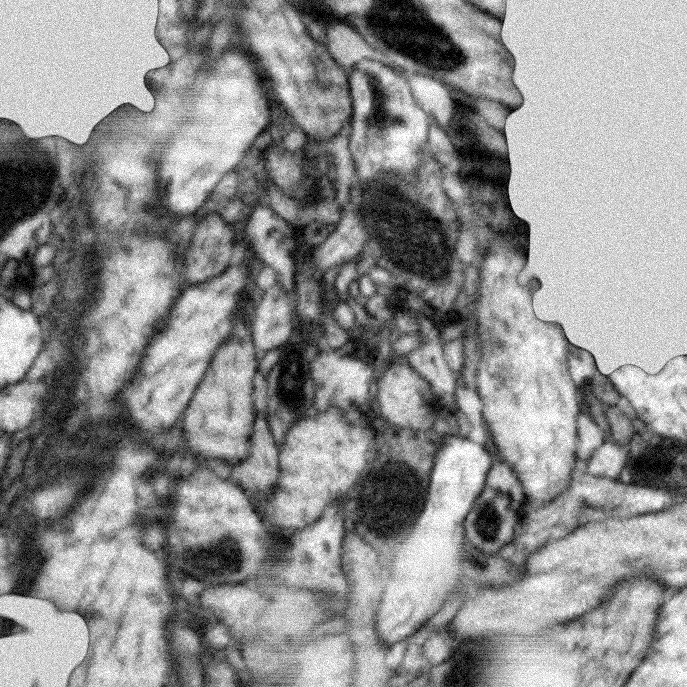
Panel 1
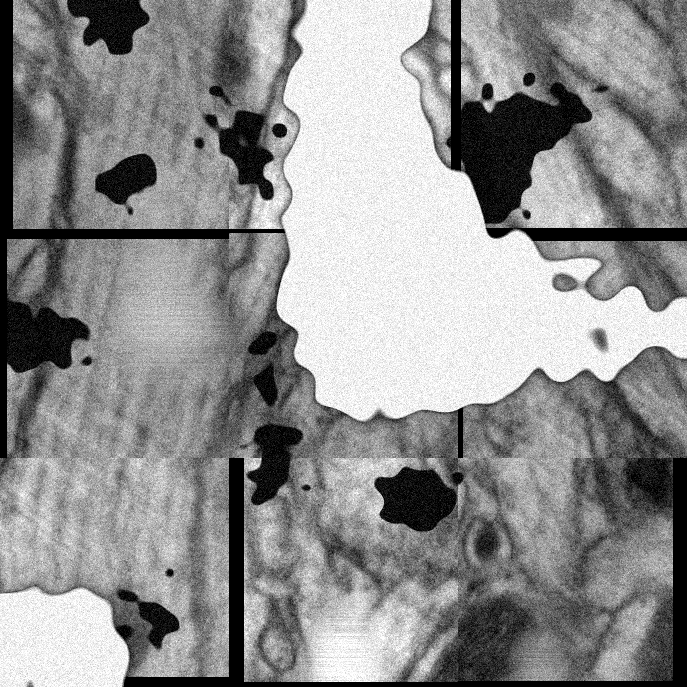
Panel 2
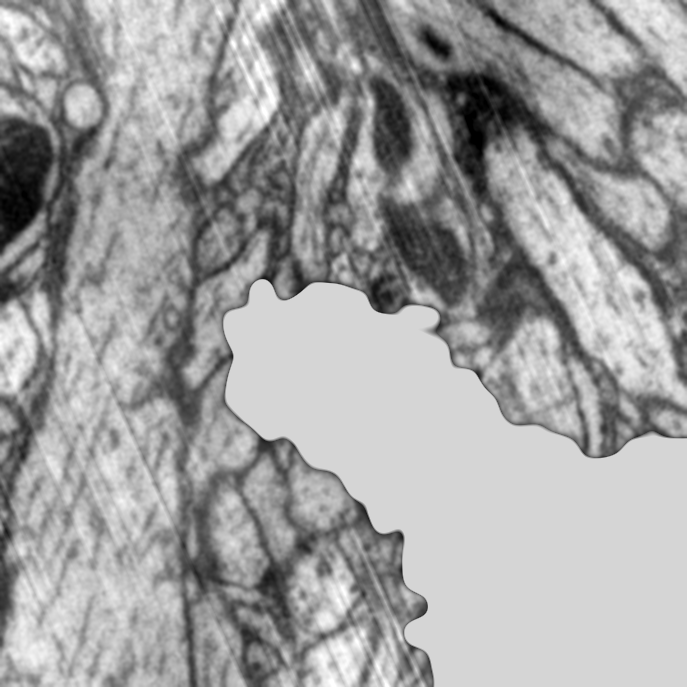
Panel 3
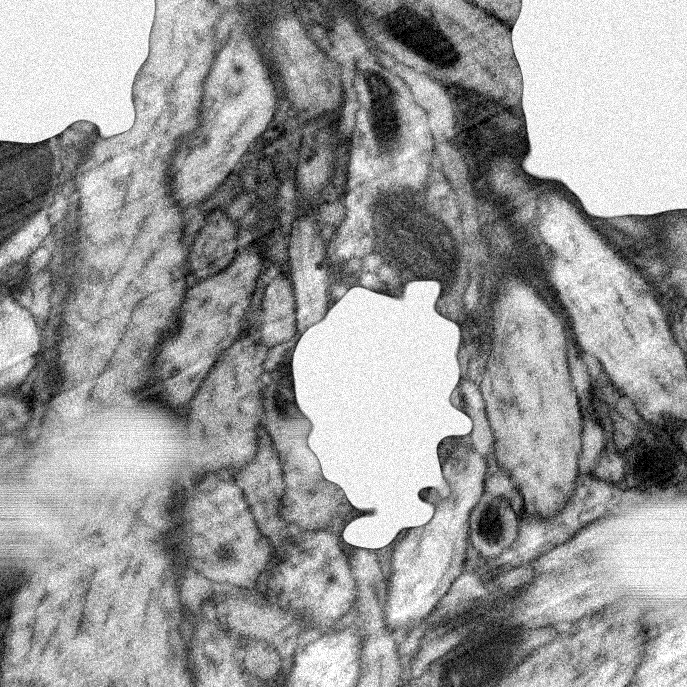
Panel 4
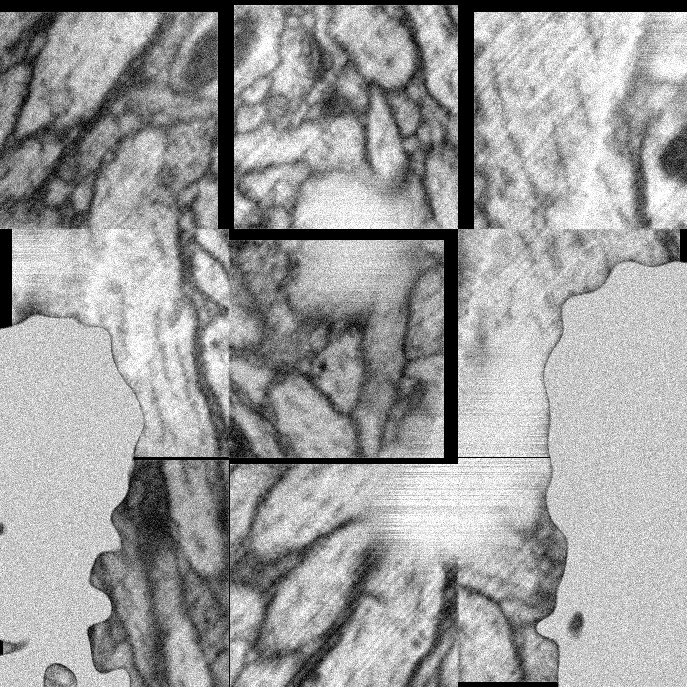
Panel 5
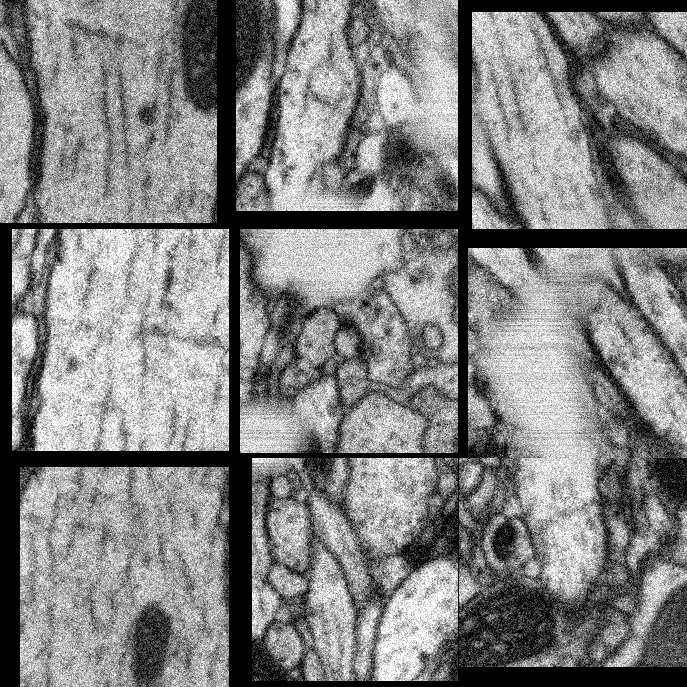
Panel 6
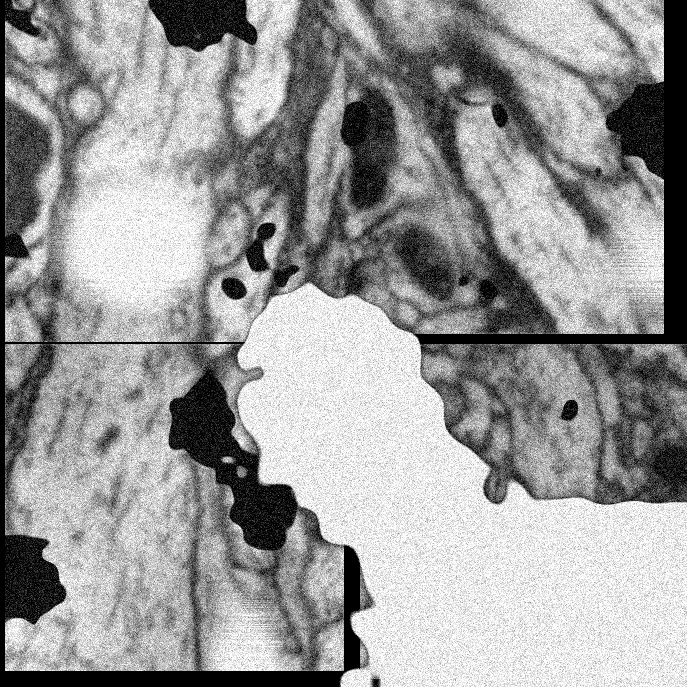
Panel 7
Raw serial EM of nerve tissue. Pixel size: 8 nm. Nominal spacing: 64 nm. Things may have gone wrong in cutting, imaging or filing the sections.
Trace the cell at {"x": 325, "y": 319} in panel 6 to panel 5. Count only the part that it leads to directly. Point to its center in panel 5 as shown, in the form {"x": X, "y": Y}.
{"x": 407, "y": 115}

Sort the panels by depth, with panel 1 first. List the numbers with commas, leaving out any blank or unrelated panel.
1, 4, 3, 7, 5, 2, 6

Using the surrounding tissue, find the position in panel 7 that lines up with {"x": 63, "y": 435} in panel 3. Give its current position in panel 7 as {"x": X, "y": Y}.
{"x": 68, "y": 419}

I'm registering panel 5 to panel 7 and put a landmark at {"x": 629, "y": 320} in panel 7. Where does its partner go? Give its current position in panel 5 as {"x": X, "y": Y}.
{"x": 25, "y": 103}

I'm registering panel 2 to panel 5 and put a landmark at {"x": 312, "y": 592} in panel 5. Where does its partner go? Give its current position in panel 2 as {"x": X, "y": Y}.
{"x": 610, "y": 136}

